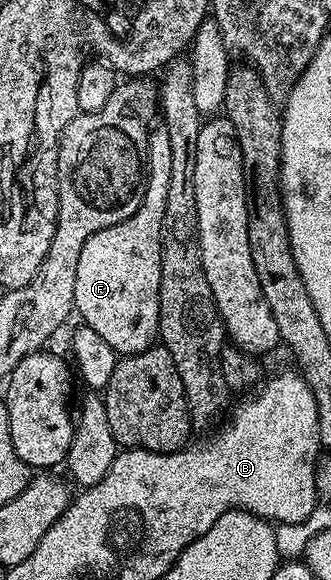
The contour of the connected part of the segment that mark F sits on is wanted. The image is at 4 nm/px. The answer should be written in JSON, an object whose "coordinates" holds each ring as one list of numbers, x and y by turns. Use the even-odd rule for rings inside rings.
{"coordinates":[[154,127,150,130,150,149,146,153,148,162,148,172,146,174,146,190,144,191,144,199,140,203,140,207,136,207,136,211,132,215,128,215,128,219,124,219,124,223,116,223,112,227,104,227,104,231,96,231,96,235,92,235,92,239,88,239,88,243,84,243,83,249,80,251,80,263,76,263,76,291,74,292,74,308,77,316,82,316,81,320,88,327,92,327,92,331,96,331,96,335,100,335,100,339,104,339,104,343,108,343,108,347,112,347,120,355,129,355,131,353,139,353,150,348,155,344,158,337,158,312,160,311,160,263,162,262,162,224,164,223,164,207,168,203,168,179,170,178,170,168,172,167,172,139,168,139,168,131,165,127]]}

